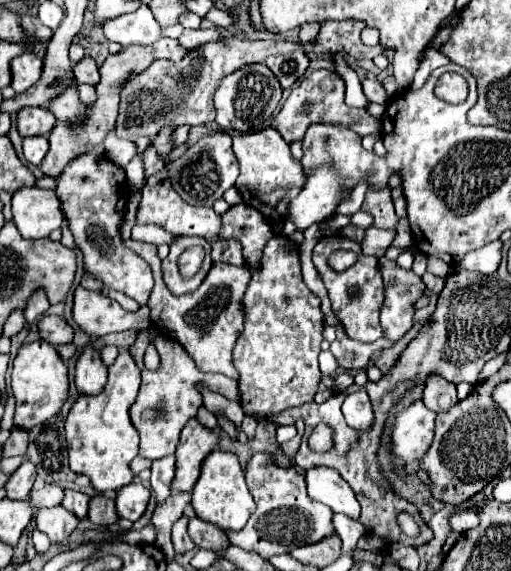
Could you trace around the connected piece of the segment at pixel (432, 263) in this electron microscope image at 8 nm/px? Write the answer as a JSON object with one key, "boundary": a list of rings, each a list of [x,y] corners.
{"boundary":[[[427,258],[427,270],[429,270],[431,274],[437,274],[437,276],[445,278],[447,272],[451,272],[451,266],[445,264],[445,262],[439,260],[439,258]]]}

